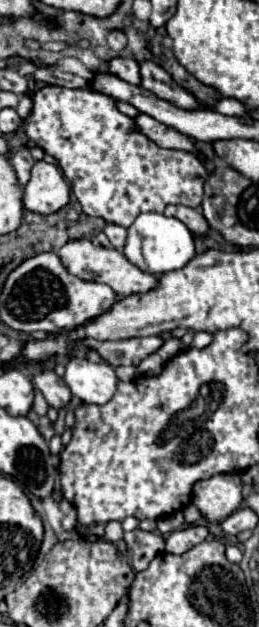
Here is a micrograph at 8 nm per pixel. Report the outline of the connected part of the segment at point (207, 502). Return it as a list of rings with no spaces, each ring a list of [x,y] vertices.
[[[218,474],[200,480],[192,488],[192,504],[210,520],[220,522],[242,502],[242,480],[238,474]]]

